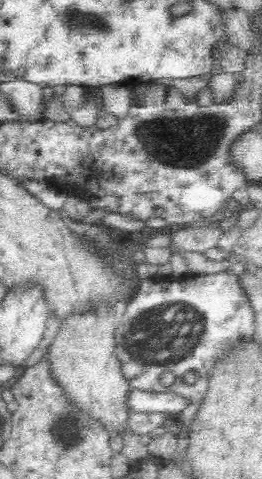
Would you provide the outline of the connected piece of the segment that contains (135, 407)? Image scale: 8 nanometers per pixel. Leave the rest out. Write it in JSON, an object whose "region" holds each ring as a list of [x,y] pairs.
{"region":[[[132,389],[130,406],[132,411],[147,411],[149,413],[164,413],[179,417],[179,411],[191,405],[189,397],[171,391],[145,391]]]}

